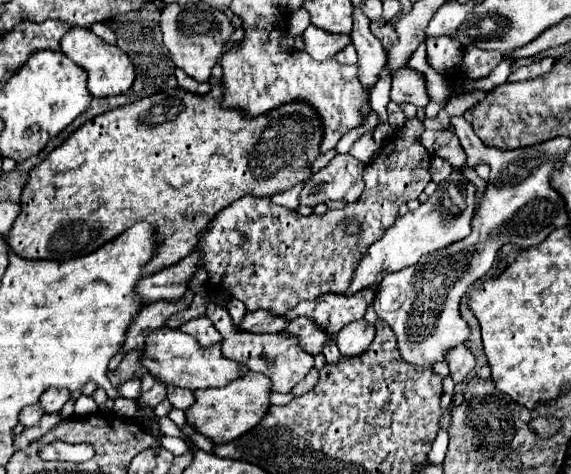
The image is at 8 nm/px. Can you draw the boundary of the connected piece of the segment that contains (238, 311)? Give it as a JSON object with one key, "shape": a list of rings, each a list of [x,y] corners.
{"shape":[[[232,299],[232,301],[228,303],[228,313],[232,315],[234,323],[240,323],[240,321],[244,319],[244,315],[248,313],[248,309],[246,309],[246,305],[244,305],[242,301],[238,301],[238,299]]]}

